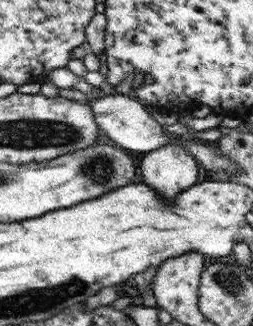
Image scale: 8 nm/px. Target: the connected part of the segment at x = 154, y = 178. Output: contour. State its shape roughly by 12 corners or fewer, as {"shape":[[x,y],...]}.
{"shape":[[174,141],[145,153],[142,182],[168,200],[194,186],[195,156]]}

